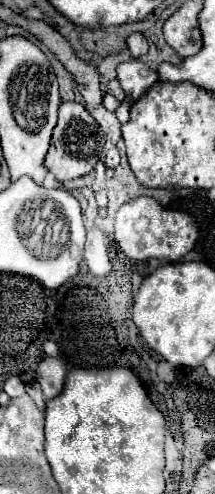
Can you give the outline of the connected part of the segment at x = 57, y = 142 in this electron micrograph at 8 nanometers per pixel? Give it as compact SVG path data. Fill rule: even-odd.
M61 102L59 120L57 126L53 128L51 146L45 156L45 168L55 176L55 180L65 182L89 174L99 162L103 148L105 148L105 134L97 126L95 118L91 122L91 114L85 110L85 106L77 102Z

